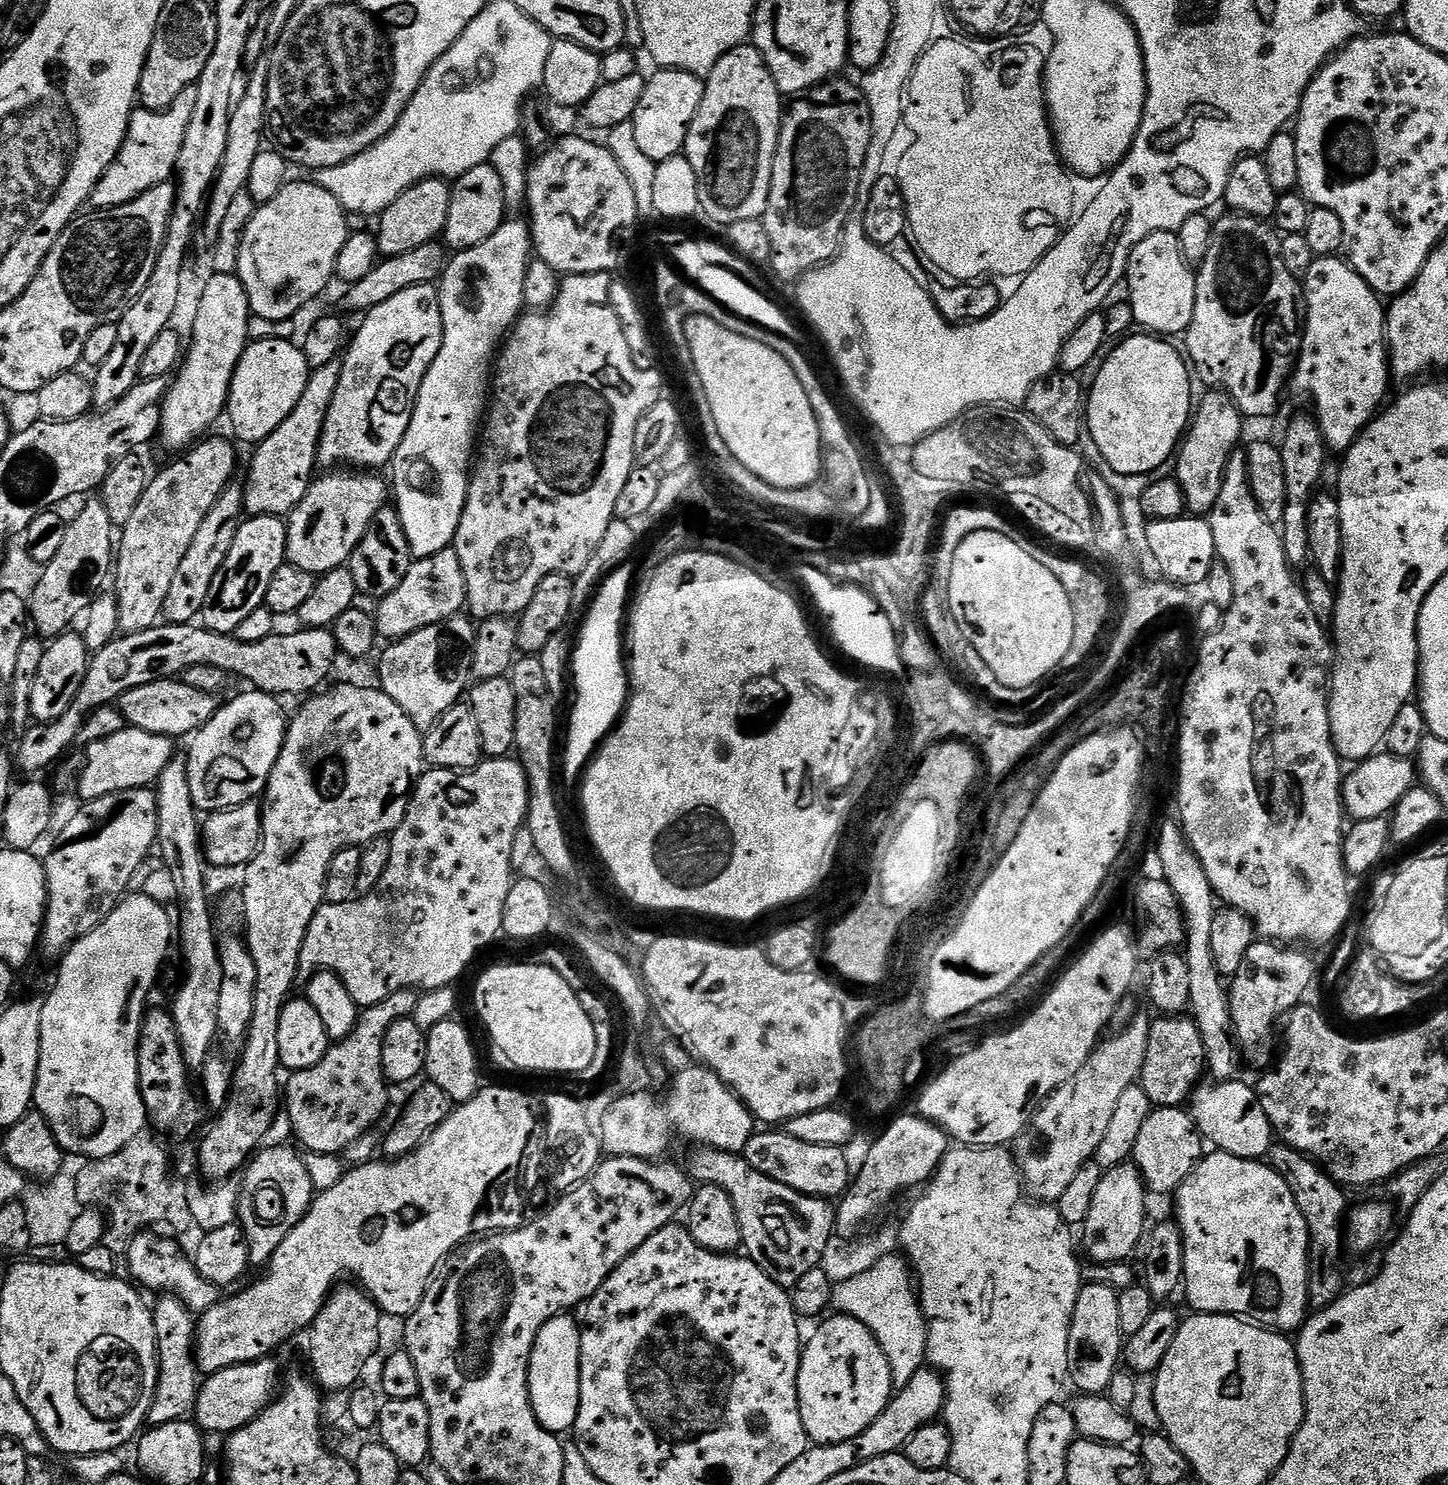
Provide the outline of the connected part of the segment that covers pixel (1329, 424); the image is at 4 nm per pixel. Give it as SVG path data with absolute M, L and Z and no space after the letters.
M1339 255L1317 256L1313 259L1308 273L1302 277L1302 319L1304 322L1304 331L1300 338L1300 355L1295 368L1292 370L1290 388L1291 391L1294 390L1298 395L1305 396L1312 403L1313 410L1311 409L1311 411L1314 413L1316 423L1319 424L1322 430L1324 443L1328 445L1333 453L1343 454L1364 433L1365 428L1376 419L1382 405L1385 403L1384 395L1388 392L1388 380L1390 381L1388 342L1386 339L1386 308L1382 303L1381 297L1377 296L1375 290L1352 269L1352 265L1348 263L1347 259L1341 258Z

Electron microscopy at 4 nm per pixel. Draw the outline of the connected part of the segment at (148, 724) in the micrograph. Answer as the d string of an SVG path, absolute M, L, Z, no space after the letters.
M180 678L152 681L148 685L130 689L118 700L120 712L131 727L173 738L199 732L201 726L219 710L221 703L219 695L194 690L194 686L186 686Z

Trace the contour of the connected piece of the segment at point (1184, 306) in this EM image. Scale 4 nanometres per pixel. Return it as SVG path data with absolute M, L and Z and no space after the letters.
M1155 232L1134 246L1128 259L1127 284L1126 300L1132 306L1133 321L1144 327L1141 329L1164 338L1179 337L1187 332L1194 318L1196 274L1193 265L1182 254L1176 232Z

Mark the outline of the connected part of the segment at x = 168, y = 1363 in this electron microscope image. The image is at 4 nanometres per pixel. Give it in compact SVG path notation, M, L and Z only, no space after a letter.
M165 1295L157 1300L160 1301L154 1304L152 1321L156 1335L156 1359L160 1361L160 1369L154 1402L147 1418L147 1423L152 1426L191 1417L202 1383L202 1373L196 1367L194 1355L197 1317L175 1296Z

